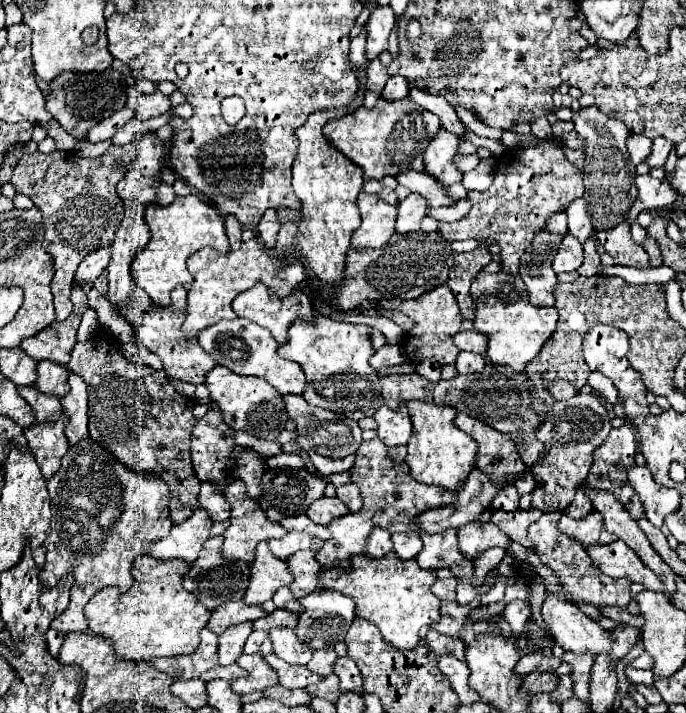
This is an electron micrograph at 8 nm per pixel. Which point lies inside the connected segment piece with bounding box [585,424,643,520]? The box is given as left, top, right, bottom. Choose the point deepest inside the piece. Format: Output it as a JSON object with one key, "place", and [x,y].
{"place":[609,471]}

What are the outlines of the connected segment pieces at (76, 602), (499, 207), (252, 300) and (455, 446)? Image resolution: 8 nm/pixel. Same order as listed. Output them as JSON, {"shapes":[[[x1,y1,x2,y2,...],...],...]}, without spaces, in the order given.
{"shapes":[[[83,438,61,458,61,470,47,480,47,490,53,514,51,532,45,540,45,562,53,562,53,566,49,566,53,572,57,568,57,574,51,574,55,578,67,572,75,576,73,598,67,610,51,622,51,628,63,634,83,632,87,630,83,606,95,590,105,586,129,590,135,584,131,566,143,554,137,532,143,530,149,542,169,534,173,526,169,516,169,486,159,474,139,474,117,462,99,442]],[[543,140,539,142,535,148,513,148,507,152,505,162,497,168,493,184,487,192,475,192,471,190,467,194,467,200,473,204,469,214,465,214,461,220,457,222,439,222,439,234,449,240,467,240,467,238,485,238,485,240,493,240,501,252,501,272,505,274,517,274,519,270,519,258,525,252,525,248,531,244,531,240,535,238,535,234,539,230,545,228,545,222,555,214,561,212,569,206,569,202,577,200,583,196,583,172,565,158,561,144,557,140]],[[255,284,251,290,247,292,241,292,235,300,233,300,233,310,239,318,247,318,263,328,267,328,273,338,279,342,279,344,285,344,287,342,287,328,295,322,295,320,307,320,307,318,313,318,313,304,309,300,309,296,305,296,299,288,295,288,289,296,285,298,275,298,273,296,273,290,265,284]],[[409,400,405,404,413,420,413,434,407,442,407,456,405,456,405,462,411,468,411,476,425,484,455,488,475,468,477,442,455,426,453,420,455,420,457,410,453,406,449,404,437,406,437,404,427,404,421,400]]]}

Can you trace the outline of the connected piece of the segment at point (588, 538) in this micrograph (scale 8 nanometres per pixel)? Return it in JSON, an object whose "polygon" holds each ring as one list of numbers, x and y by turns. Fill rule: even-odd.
{"polygon":[[592,511,583,520,571,520,567,514,561,516,559,520,559,532,581,542,581,546,591,546,591,542,613,542,615,536,609,534,603,526,603,518,597,511]]}

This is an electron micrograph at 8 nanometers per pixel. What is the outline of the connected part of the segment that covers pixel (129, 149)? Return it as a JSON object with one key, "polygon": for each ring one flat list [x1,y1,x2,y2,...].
{"polygon":[[137,142,127,146,111,144,105,154,97,158,79,158,73,152,53,150,51,154,25,154,13,168,11,184,15,192,29,196,43,212,45,240,43,250,53,258,55,276,51,282,57,320,65,320,73,306,69,300,73,288,73,274,79,262,97,248,113,244,117,226,123,218,123,202,117,196,117,182,125,176,127,166,137,158]]}

